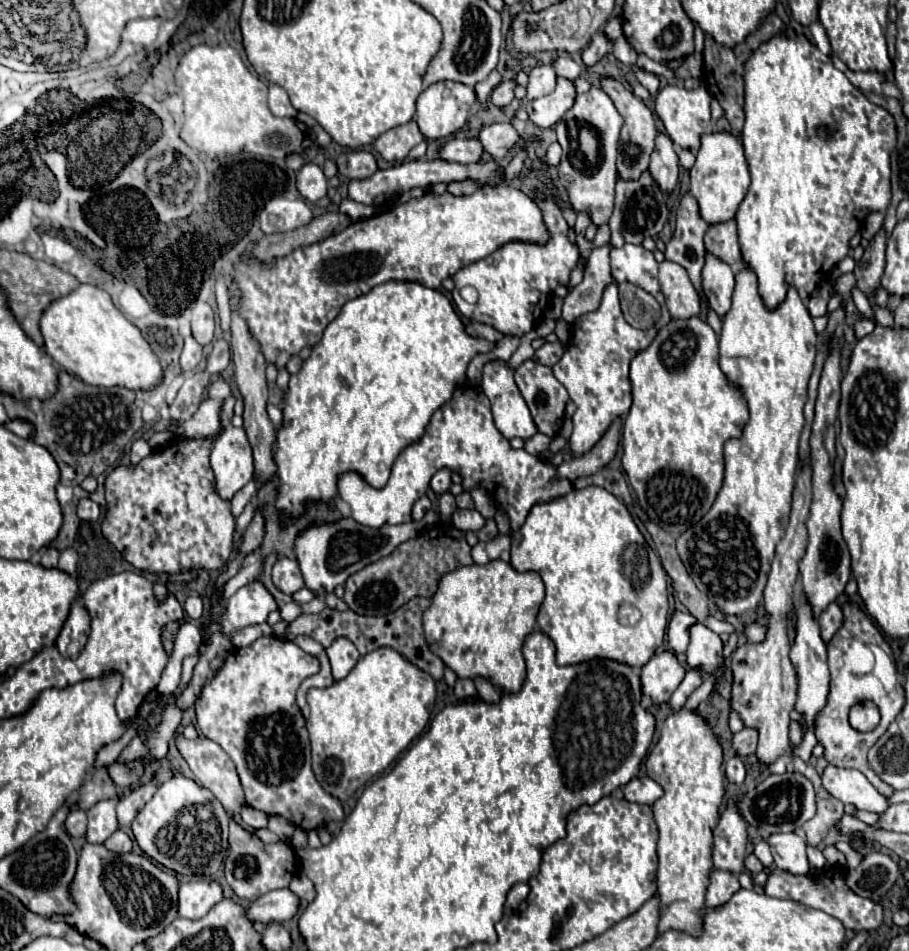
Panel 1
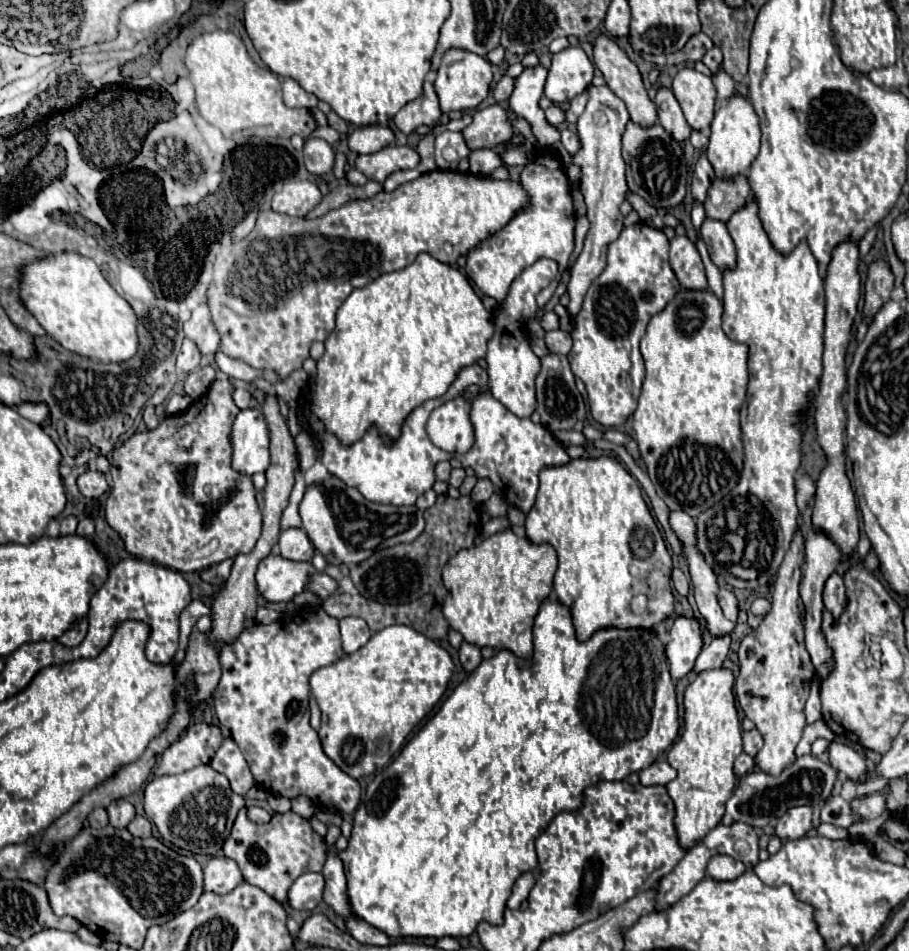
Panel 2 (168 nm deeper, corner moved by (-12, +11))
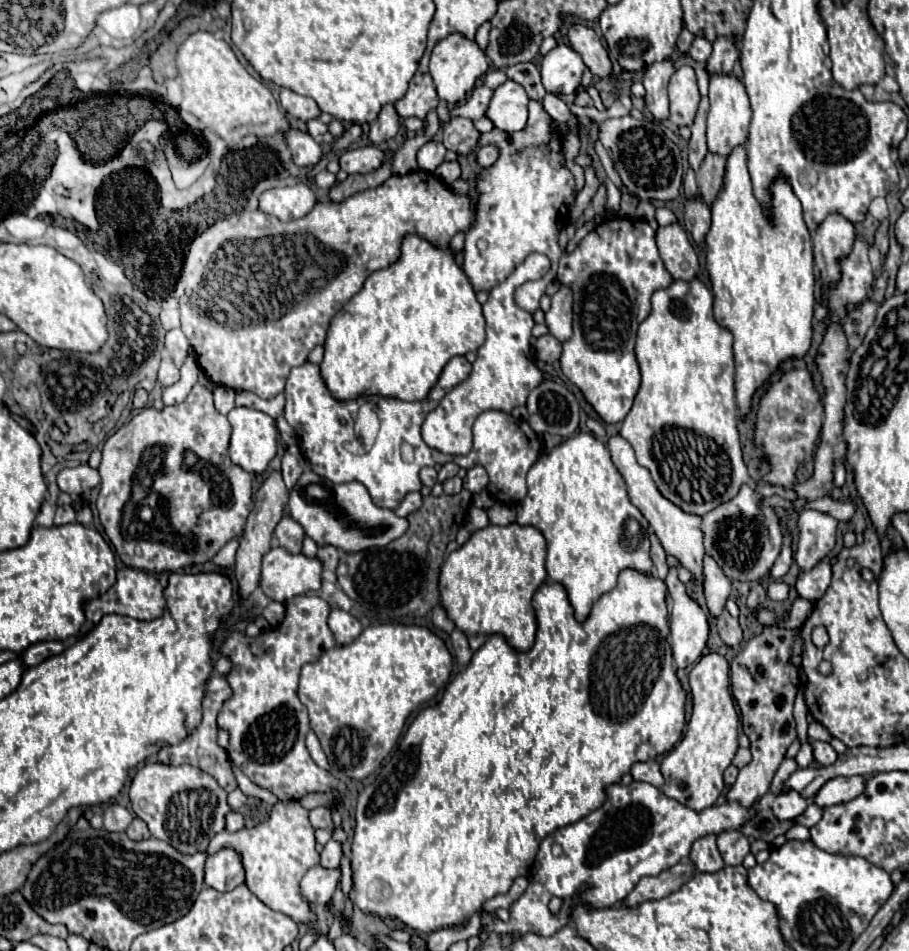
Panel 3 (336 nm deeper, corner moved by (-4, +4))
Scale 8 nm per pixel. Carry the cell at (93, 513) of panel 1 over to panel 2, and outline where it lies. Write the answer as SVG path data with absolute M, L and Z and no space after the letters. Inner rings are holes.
M86 471L84 475L78 477L78 489L82 491L84 497L88 499L98 499L108 491L108 481L106 475L98 471Z

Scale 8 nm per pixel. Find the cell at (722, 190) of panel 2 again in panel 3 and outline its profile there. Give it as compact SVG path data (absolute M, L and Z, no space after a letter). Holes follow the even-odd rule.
M706 154L702 160L700 170L696 172L696 184L698 184L698 194L710 204L716 196L716 192L722 188L722 178L724 178L724 166L726 158L720 154Z

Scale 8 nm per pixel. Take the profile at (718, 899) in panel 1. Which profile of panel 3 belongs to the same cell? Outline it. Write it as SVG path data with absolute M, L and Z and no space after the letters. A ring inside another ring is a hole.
M706 834L706 838L698 838L692 844L690 860L696 864L696 868L700 872L718 872L718 870L722 870L724 862L722 862L722 856L716 848L716 836Z

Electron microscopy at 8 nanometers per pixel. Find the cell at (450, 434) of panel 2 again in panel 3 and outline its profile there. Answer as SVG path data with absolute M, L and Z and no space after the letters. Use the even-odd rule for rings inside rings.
M530 254L526 262L522 262L522 266L518 266L504 282L490 290L488 302L482 306L486 318L486 342L478 348L478 358L472 364L470 378L448 392L438 408L434 408L422 424L422 438L430 448L454 456L468 454L468 432L472 430L472 424L480 412L492 408L510 412L514 406L526 404L530 390L534 390L542 382L542 372L536 366L534 350L530 346L530 330L534 326L534 320L530 312L516 306L514 290L528 280L542 278L548 268L550 260L544 254Z

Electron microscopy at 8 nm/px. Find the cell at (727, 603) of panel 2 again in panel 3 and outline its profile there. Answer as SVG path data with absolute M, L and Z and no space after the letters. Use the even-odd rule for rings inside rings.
M724 610L718 618L718 634L722 638L722 642L730 648L740 648L742 644L742 630L736 618L732 618L728 614L728 610Z

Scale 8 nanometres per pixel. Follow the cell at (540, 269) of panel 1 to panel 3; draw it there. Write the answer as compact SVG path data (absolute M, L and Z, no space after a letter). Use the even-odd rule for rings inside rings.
M530 100L524 130L506 134L494 128L482 134L480 144L494 144L500 156L490 168L484 168L476 180L476 220L466 232L462 262L474 290L490 290L504 282L530 252L546 254L552 262L548 276L554 276L562 254L558 248L560 224L568 222L568 208L574 202L576 184L572 172L566 168L562 140L550 114L542 108L542 102Z

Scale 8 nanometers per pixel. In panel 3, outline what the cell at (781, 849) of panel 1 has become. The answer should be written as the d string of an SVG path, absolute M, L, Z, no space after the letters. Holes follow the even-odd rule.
M790 790L790 794L778 794L774 804L772 804L772 812L776 814L776 818L780 820L794 820L796 816L800 816L808 806L808 800L802 798L802 794L794 794L794 790Z

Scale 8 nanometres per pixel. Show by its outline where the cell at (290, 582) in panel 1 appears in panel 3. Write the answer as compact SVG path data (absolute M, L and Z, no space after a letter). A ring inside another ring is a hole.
M286 514L286 516L278 522L274 534L276 534L276 538L278 538L278 544L280 544L282 548L286 548L288 552L298 554L298 552L302 550L304 528L302 528L290 514Z

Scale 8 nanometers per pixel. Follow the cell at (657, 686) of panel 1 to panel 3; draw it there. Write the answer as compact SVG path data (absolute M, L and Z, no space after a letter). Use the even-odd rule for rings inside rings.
M666 556L668 562L668 576L666 576L666 586L668 592L672 596L672 612L670 612L670 632L672 632L672 650L674 650L674 662L678 668L686 668L690 664L694 664L700 656L702 650L708 642L708 634L710 634L710 616L708 612L704 612L704 608L688 596L686 586L678 580L678 560L674 556Z

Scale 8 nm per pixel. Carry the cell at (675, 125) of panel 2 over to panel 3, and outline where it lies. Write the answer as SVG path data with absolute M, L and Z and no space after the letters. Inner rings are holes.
M662 60L662 62L654 62L652 66L648 66L644 70L644 78L642 84L646 88L646 106L648 110L654 114L654 118L664 120L668 118L668 80L674 74L674 64L670 60Z

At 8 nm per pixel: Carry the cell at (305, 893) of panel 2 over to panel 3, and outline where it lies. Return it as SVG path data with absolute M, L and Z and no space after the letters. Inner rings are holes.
M320 864L312 866L306 876L302 878L302 896L310 902L310 904L326 904L330 902L334 890L338 888L342 870L334 868L334 870L326 870Z

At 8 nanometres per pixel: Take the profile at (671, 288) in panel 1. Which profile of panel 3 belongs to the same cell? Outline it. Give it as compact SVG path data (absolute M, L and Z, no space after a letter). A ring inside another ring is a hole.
M674 222L656 230L656 244L666 270L674 280L692 280L698 272L698 256L684 228Z

